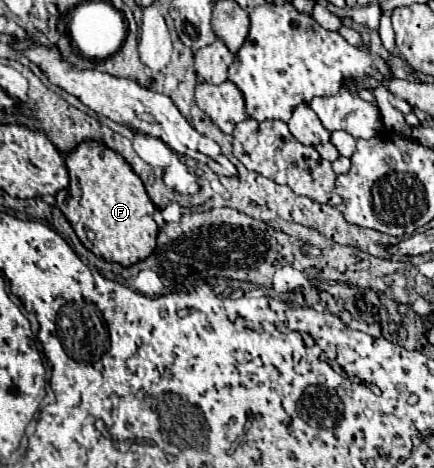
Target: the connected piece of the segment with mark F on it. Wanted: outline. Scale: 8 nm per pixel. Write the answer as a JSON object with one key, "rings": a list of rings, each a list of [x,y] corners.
{"rings":[[[82,142],[76,150],[72,150],[66,156],[66,168],[70,176],[70,186],[56,194],[56,202],[66,220],[70,222],[70,226],[74,228],[80,242],[96,256],[108,262],[118,262],[120,266],[132,266],[148,258],[156,248],[158,236],[158,226],[152,218],[156,208],[148,198],[142,180],[134,174],[130,164],[118,152],[106,148],[102,142]]]}

